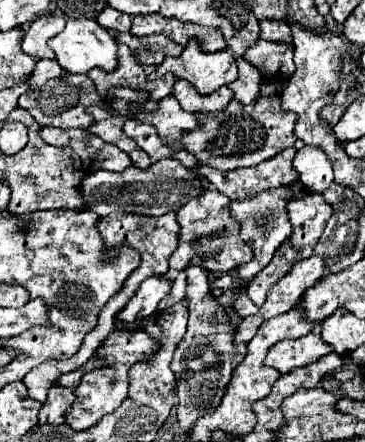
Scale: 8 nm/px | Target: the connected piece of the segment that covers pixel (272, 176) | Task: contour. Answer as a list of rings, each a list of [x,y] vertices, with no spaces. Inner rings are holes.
[[[286,148],[284,152],[252,168],[236,168],[220,172],[200,166],[200,172],[214,184],[216,190],[226,194],[230,200],[244,200],[248,196],[256,196],[262,190],[300,180],[300,174],[292,166],[294,156],[296,148]]]

